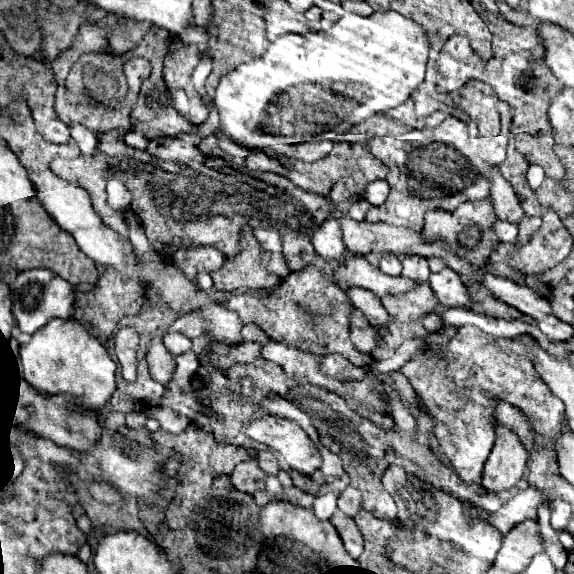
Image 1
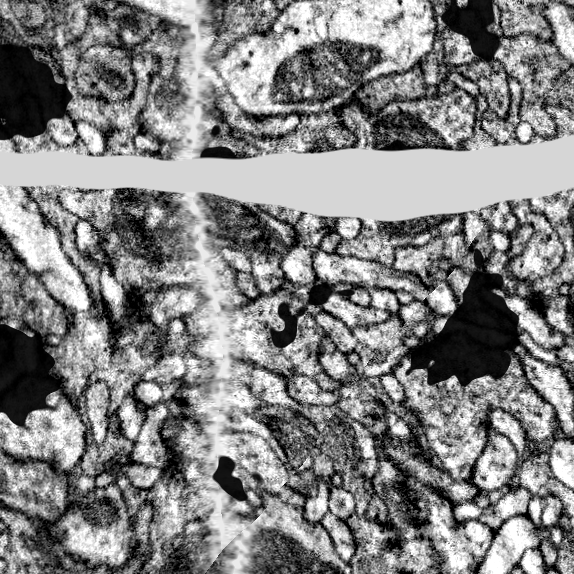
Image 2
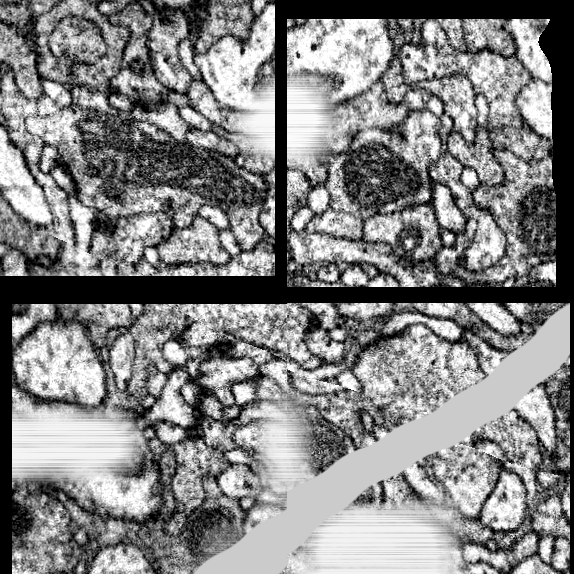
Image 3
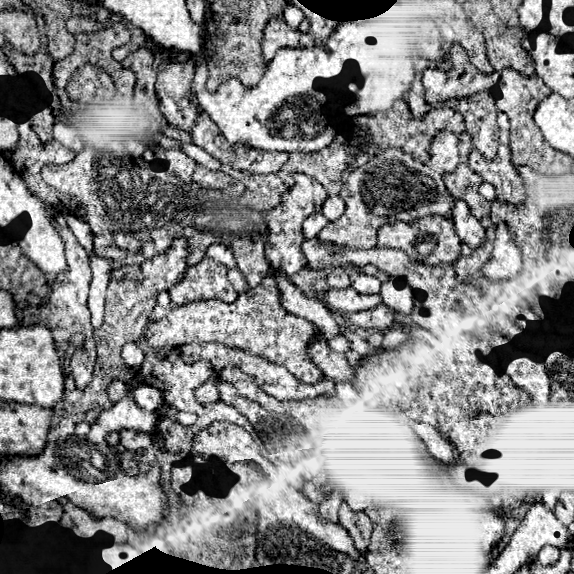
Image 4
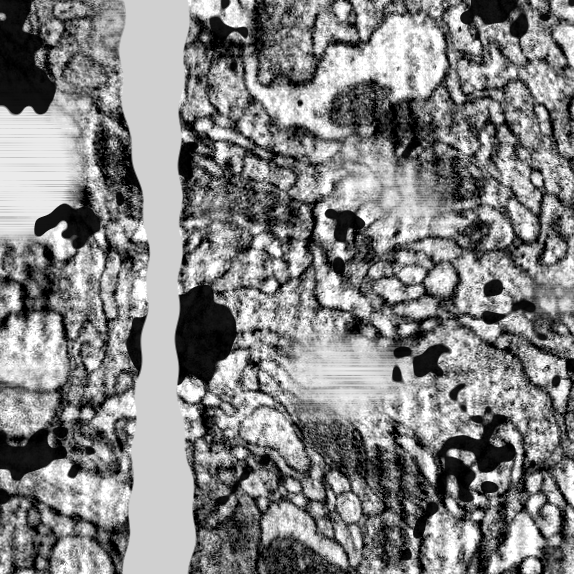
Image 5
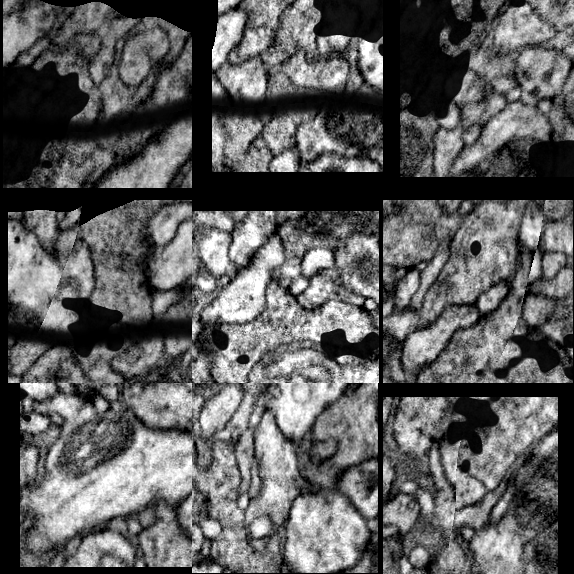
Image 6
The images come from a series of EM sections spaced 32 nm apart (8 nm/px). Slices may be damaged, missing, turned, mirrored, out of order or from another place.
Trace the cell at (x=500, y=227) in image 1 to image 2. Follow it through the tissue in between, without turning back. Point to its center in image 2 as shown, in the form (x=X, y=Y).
(x=502, y=242)

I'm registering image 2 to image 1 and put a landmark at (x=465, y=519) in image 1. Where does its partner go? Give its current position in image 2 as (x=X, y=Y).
(x=456, y=518)

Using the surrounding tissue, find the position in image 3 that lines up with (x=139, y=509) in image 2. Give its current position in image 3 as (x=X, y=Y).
(x=160, y=461)

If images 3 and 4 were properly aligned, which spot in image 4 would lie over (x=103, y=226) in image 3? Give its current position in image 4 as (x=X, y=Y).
(x=117, y=274)

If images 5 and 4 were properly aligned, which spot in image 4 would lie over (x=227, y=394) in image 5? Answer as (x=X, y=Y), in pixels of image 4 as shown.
(x=185, y=404)

